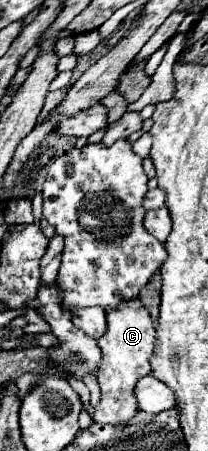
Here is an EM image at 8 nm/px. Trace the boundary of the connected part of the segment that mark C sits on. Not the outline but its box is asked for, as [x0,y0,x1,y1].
[92,299,156,423]

